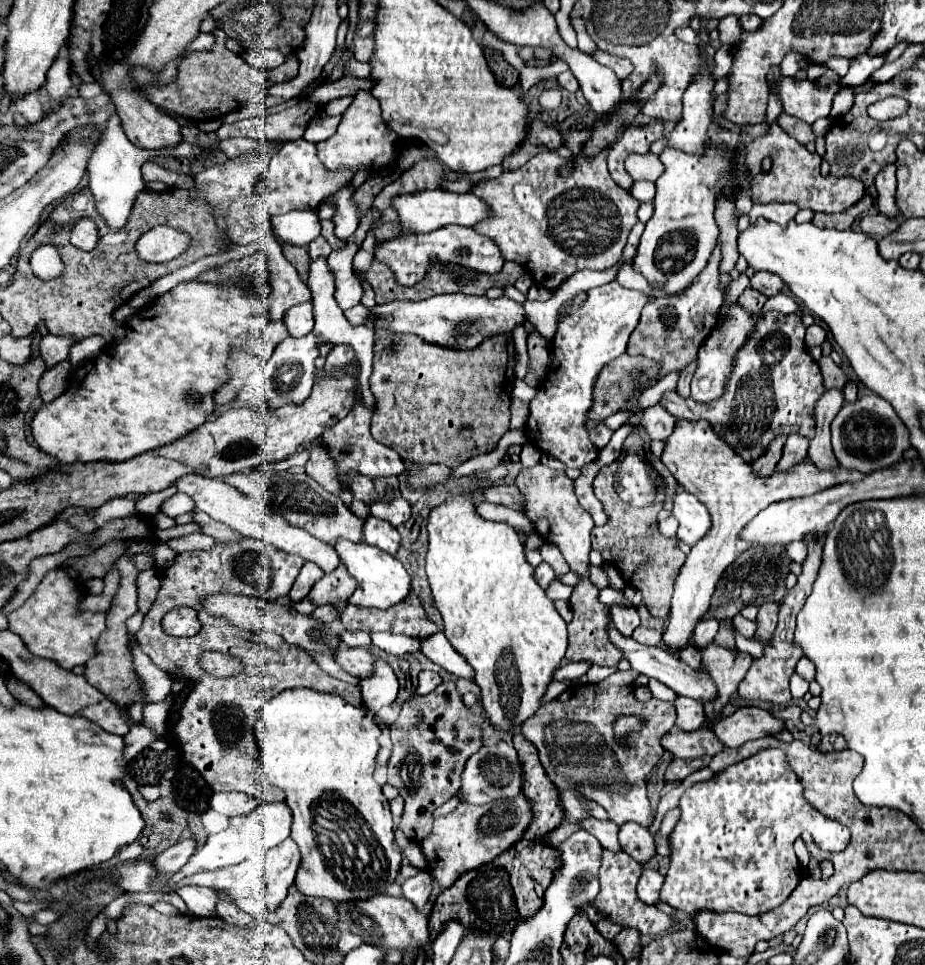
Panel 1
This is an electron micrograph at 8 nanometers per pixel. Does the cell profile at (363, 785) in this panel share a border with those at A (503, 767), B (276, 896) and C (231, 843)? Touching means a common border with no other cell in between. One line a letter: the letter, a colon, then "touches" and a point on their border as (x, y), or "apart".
A: apart
B: touches (300, 856)
C: touches (291, 819)

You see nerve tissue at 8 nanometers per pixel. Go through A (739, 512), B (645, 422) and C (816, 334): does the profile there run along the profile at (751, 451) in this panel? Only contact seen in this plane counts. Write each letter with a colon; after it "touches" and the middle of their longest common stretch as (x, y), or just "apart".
A: touches (718, 436)
B: touches (667, 412)
C: touches (804, 339)

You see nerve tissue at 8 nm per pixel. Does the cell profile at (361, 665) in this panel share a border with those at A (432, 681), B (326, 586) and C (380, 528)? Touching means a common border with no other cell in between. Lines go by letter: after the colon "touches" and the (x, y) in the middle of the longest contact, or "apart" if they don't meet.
A: apart
B: apart
C: apart

